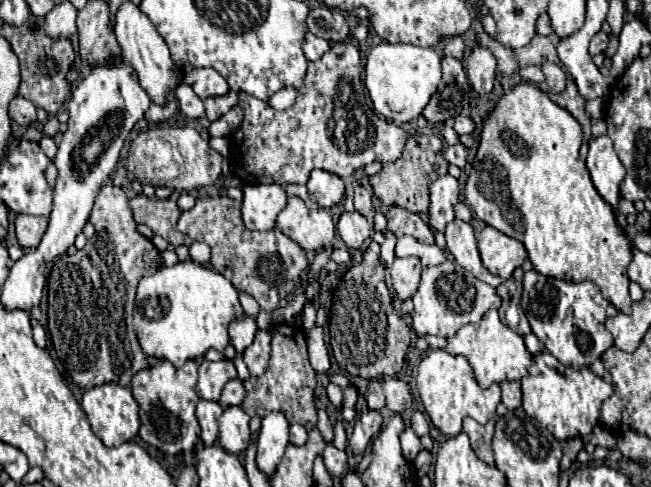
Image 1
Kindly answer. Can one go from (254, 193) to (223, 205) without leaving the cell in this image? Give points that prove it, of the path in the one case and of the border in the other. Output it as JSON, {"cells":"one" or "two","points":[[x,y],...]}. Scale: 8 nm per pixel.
{"cells":"two","points":[[242,202],[241,214],[243,224],[249,230],[267,231],[276,227]]}

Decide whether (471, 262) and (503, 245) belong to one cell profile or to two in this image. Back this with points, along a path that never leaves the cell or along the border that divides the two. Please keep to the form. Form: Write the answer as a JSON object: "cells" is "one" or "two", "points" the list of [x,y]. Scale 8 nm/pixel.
{"cells":"two","points":[[477,234],[476,241],[483,266],[487,270],[489,270],[491,274],[495,274],[495,276],[500,276],[502,278],[502,281]]}

